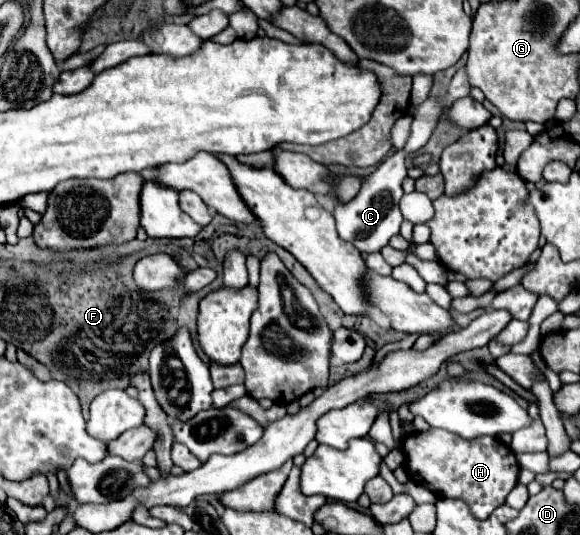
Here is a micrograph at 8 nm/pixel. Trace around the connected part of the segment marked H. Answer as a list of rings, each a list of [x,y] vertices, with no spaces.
[[[443,429],[413,433],[403,441],[403,455],[413,481],[425,485],[437,497],[463,499],[477,519],[487,519],[499,505],[503,505],[519,477],[519,465],[513,451],[497,441],[497,437],[487,435],[463,439]]]

